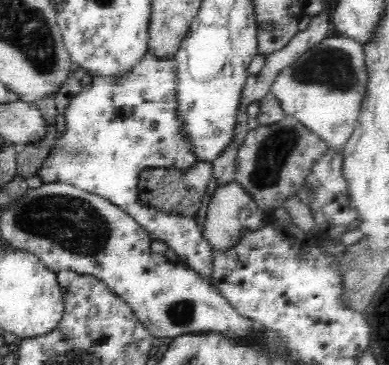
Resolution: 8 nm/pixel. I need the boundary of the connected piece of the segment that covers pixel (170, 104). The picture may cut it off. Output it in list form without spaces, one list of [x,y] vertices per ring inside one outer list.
[[[148,50],[128,71],[92,77],[90,85],[81,87],[80,93],[70,99],[63,118],[66,119],[64,131],[57,135],[50,153],[37,167],[36,175],[42,182],[66,183],[85,193],[107,199],[134,218],[152,239],[164,241],[183,264],[209,279],[212,248],[203,231],[200,231],[196,219],[158,211],[142,205],[138,199],[139,177],[146,168],[168,168],[184,173],[200,163],[194,143],[185,131],[185,124],[178,113],[178,78],[174,56],[162,58]]]

